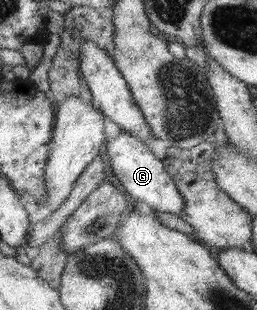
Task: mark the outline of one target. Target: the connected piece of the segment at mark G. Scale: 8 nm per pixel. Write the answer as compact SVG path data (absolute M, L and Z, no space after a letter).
M120 129L116 137L107 139L105 155L109 159L109 167L117 177L119 185L127 191L136 206L175 215L182 212L183 198L178 192L174 178L166 172L163 161L155 158L139 138L131 135L127 130Z

